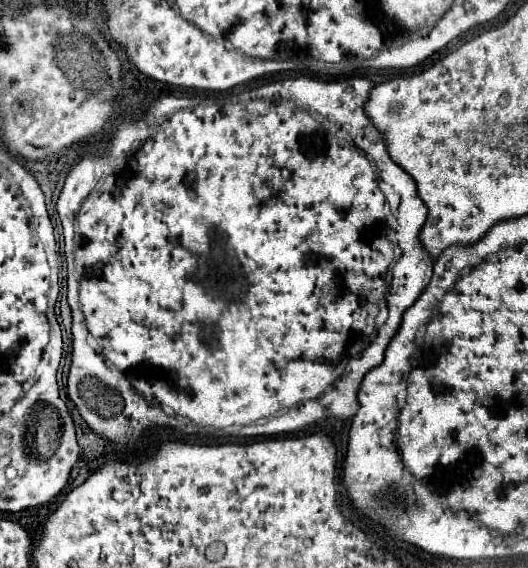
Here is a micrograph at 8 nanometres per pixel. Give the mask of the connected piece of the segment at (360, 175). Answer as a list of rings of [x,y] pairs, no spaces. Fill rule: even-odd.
[[[301,76],[301,77],[297,77],[297,78],[292,78],[292,79],[291,79],[291,78],[289,78],[289,79],[285,79],[285,81],[275,81],[275,83],[267,83],[267,85],[263,85],[263,87],[259,87],[259,89],[253,89],[253,91],[251,91],[251,93],[249,93],[249,95],[251,95],[251,99],[255,99],[255,101],[249,101],[249,103],[245,103],[245,105],[243,105],[243,103],[241,103],[241,105],[237,105],[237,103],[231,103],[231,101],[217,101],[217,103],[209,103],[209,105],[207,105],[207,103],[201,103],[201,105],[187,105],[187,107],[185,107],[185,105],[181,105],[181,99],[175,99],[175,97],[167,97],[167,99],[171,99],[171,103],[159,103],[159,105],[161,105],[161,107],[159,107],[159,105],[157,105],[157,107],[151,107],[151,113],[153,113],[153,115],[155,115],[155,117],[141,117],[141,119],[135,119],[135,121],[137,121],[137,137],[133,137],[133,145],[135,145],[135,147],[137,147],[137,149],[135,149],[135,151],[133,151],[133,155],[129,155],[129,151],[127,151],[127,159],[125,159],[125,161],[123,161],[123,159],[117,159],[117,161],[113,161],[113,167],[111,167],[111,169],[107,169],[107,173],[105,173],[105,175],[103,175],[103,177],[101,177],[101,179],[99,179],[99,183],[97,183],[97,185],[95,185],[95,169],[97,169],[97,165],[101,165],[101,161],[105,161],[105,157],[107,157],[107,153],[105,153],[105,151],[101,151],[101,153],[99,153],[99,155],[93,155],[93,153],[85,153],[85,155],[83,155],[83,157],[81,157],[81,161],[79,161],[79,163],[75,163],[75,165],[73,165],[73,167],[71,167],[71,169],[69,169],[69,173],[67,173],[67,179],[65,179],[65,185],[63,185],[63,189],[61,189],[61,193],[59,193],[59,199],[57,199],[57,213],[59,213],[59,219],[61,219],[61,223],[63,223],[63,235],[65,235],[65,253],[67,253],[67,255],[73,255],[73,247],[75,247],[75,245],[73,245],[73,227],[75,227],[75,213],[77,213],[77,209],[79,209],[79,207],[81,207],[81,203],[83,203],[83,199],[85,199],[85,209],[81,209],[81,213],[77,213],[77,251],[75,251],[75,265],[79,265],[79,267],[83,267],[83,275],[81,275],[81,281],[79,281],[79,297],[81,297],[81,302],[80,302],[80,303],[81,303],[81,309],[79,309],[79,297],[77,297],[77,281],[75,281],[75,279],[73,279],[73,277],[71,277],[71,281],[69,281],[69,293],[67,293],[67,299],[69,299],[69,307],[71,307],[71,311],[73,311],[73,327],[71,327],[71,333],[73,333],[73,345],[71,345],[71,367],[69,367],[69,381],[67,381],[67,395],[69,395],[69,399],[71,399],[71,401],[73,401],[73,403],[75,403],[75,407],[77,407],[77,409],[79,409],[79,413],[81,413],[81,417],[83,417],[83,421],[85,421],[85,423],[87,423],[87,427],[89,427],[89,429],[91,429],[91,431],[93,431],[93,433],[95,433],[95,435],[99,435],[99,437],[101,437],[101,439],[105,439],[105,441],[111,441],[111,443],[115,443],[115,445],[129,445],[129,447],[135,447],[135,445],[137,445],[137,443],[139,443],[139,439],[141,439],[141,435],[143,435],[143,433],[145,433],[145,431],[149,431],[149,429],[151,429],[151,427],[161,427],[161,425],[163,425],[163,427],[171,427],[171,428],[174,428],[174,429],[177,429],[177,430],[183,430],[183,429],[190,429],[190,419],[191,419],[191,421],[193,421],[193,423],[197,423],[197,425],[209,425],[209,427],[225,427],[225,429],[224,429],[224,430],[225,430],[225,431],[224,431],[224,432],[225,432],[225,435],[233,435],[233,436],[243,436],[243,437],[245,437],[245,436],[258,436],[258,435],[277,435],[277,434],[288,434],[288,433],[293,433],[293,432],[296,432],[296,431],[299,431],[299,429],[303,429],[303,427],[305,427],[305,425],[311,425],[311,424],[314,424],[314,423],[315,423],[315,422],[317,422],[317,421],[319,421],[319,420],[322,420],[322,419],[325,419],[325,418],[327,418],[327,417],[335,417],[335,418],[339,418],[339,419],[351,419],[351,417],[353,417],[353,415],[355,415],[355,413],[357,413],[357,409],[359,409],[359,403],[357,403],[357,389],[359,389],[359,383],[361,383],[361,379],[363,379],[363,377],[365,377],[365,373],[367,373],[367,371],[371,371],[371,369],[373,369],[373,367],[377,367],[377,365],[381,365],[381,363],[383,363],[383,353],[385,353],[385,349],[387,349],[387,345],[389,345],[389,341],[391,341],[391,337],[393,337],[393,335],[395,335],[395,333],[397,333],[397,329],[399,329],[399,325],[401,325],[401,317],[403,317],[403,313],[405,313],[405,311],[407,311],[407,309],[409,309],[409,307],[411,307],[411,305],[413,305],[413,303],[415,303],[415,301],[417,301],[417,297],[419,297],[419,295],[421,295],[421,291],[423,291],[423,289],[425,289],[425,285],[427,285],[427,283],[429,283],[429,281],[431,281],[431,271],[433,271],[433,259],[431,259],[431,255],[429,255],[429,253],[427,253],[427,249],[425,249],[425,247],[423,247],[423,245],[421,245],[421,241],[419,241],[419,233],[421,233],[421,229],[423,229],[423,225],[425,225],[425,219],[427,219],[427,207],[425,207],[425,203],[423,203],[423,201],[421,201],[421,199],[419,199],[419,197],[417,197],[417,189],[415,189],[415,181],[413,181],[413,177],[411,177],[411,175],[407,175],[407,173],[405,173],[405,171],[403,171],[403,169],[401,169],[401,167],[399,167],[399,165],[397,165],[397,163],[395,163],[395,161],[393,161],[393,159],[391,159],[391,157],[389,157],[389,153],[387,153],[387,145],[385,145],[385,139],[383,139],[383,135],[381,135],[381,131],[379,131],[379,129],[375,129],[375,125],[373,125],[373,123],[371,123],[371,119],[369,119],[369,117],[367,117],[367,113],[365,113],[365,103],[367,103],[367,99],[369,99],[369,93],[371,93],[371,89],[373,89],[373,83],[371,83],[371,81],[369,81],[369,79],[361,79],[361,77],[351,77],[351,78],[347,78],[347,79],[343,79],[343,81],[338,81],[338,80],[331,80],[331,81],[327,81],[327,80],[322,80],[322,79],[320,79],[320,78],[316,78],[316,77],[305,77],[305,76]],[[265,99],[291,99],[291,101],[295,101],[295,103],[297,103],[297,107],[307,107],[307,109],[311,109],[311,111],[317,111],[317,113],[319,113],[319,115],[323,115],[323,117],[325,117],[325,119],[329,119],[329,121],[333,121],[333,123],[337,123],[337,125],[341,125],[341,127],[343,127],[343,129],[345,129],[345,131],[347,131],[347,133],[349,133],[349,135],[351,135],[351,139],[353,139],[353,143],[355,143],[355,145],[357,145],[357,147],[359,147],[359,149],[363,149],[363,151],[365,151],[365,153],[367,153],[367,155],[369,155],[369,157],[371,157],[371,159],[373,159],[373,161],[375,161],[375,167],[377,167],[377,175],[379,175],[379,179],[381,179],[381,183],[379,183],[379,179],[377,179],[377,175],[375,175],[375,173],[373,173],[373,165],[371,165],[371,163],[369,163],[369,159],[367,159],[367,157],[365,157],[365,155],[361,155],[361,151],[359,151],[359,149],[357,149],[357,147],[355,147],[355,145],[353,145],[353,143],[349,143],[349,141],[345,141],[345,139],[337,139],[337,137],[335,137],[335,135],[333,135],[333,137],[325,137],[325,133],[329,133],[329,131],[325,131],[325,129],[323,129],[323,127],[321,127],[321,123],[313,123],[313,121],[315,121],[315,119],[313,119],[313,117],[311,117],[311,115],[309,115],[309,113],[307,113],[307,111],[301,111],[301,109],[295,109],[295,111],[291,111],[291,105],[289,105],[289,103],[287,103],[287,101],[281,101],[281,103],[273,103],[273,101],[265,101]],[[157,117],[159,117],[159,127],[157,127],[157,131],[155,131],[155,133],[153,133],[153,137],[147,137],[147,135],[149,135],[149,133],[151,133],[151,131],[153,131],[153,129],[155,129],[155,125],[157,125]],[[387,201],[389,201],[389,205],[391,205],[391,213],[393,213],[393,215],[395,215],[395,219],[397,219],[397,243],[399,243],[399,247],[401,247],[401,251],[403,251],[403,255],[401,255],[401,257],[399,257],[399,261],[397,261],[397,263],[395,263],[395,267],[393,267],[393,271],[391,271],[391,283],[389,283],[389,295],[387,295],[387,307],[389,307],[389,317],[387,317],[387,321],[385,321],[385,325],[383,325],[383,327],[381,327],[381,329],[378,329],[378,330],[376,330],[376,333],[375,333],[375,334],[374,334],[374,333],[373,333],[373,319],[375,319],[375,315],[377,315],[377,313],[379,313],[379,301],[381,301],[381,299],[383,299],[383,291],[385,291],[385,275],[387,275],[387,269],[389,269],[389,263],[391,263],[391,261],[393,261],[393,243],[391,243],[391,239],[389,239],[389,235],[387,235],[387,221],[385,221],[385,217],[387,217],[387,215],[389,215],[389,205],[387,205]],[[353,353],[357,353],[357,355],[359,355],[359,353],[361,353],[361,354],[362,354],[362,355],[361,355],[361,356],[358,356],[358,357],[359,357],[359,361],[357,361],[357,367],[355,367],[355,369],[353,369],[353,371],[349,371],[349,373],[345,373],[345,377],[341,377],[341,373],[343,373],[343,369],[345,369],[345,361],[347,361],[347,357],[351,357],[351,355],[353,355]],[[259,419],[269,419],[269,421],[267,421],[267,422],[266,422],[266,423],[263,423],[263,424],[262,424],[262,425],[260,425],[260,428],[259,428],[259,429],[258,429],[258,430],[257,430],[257,431],[246,431],[246,425],[253,425],[253,423],[257,423],[257,421],[259,421]]]

